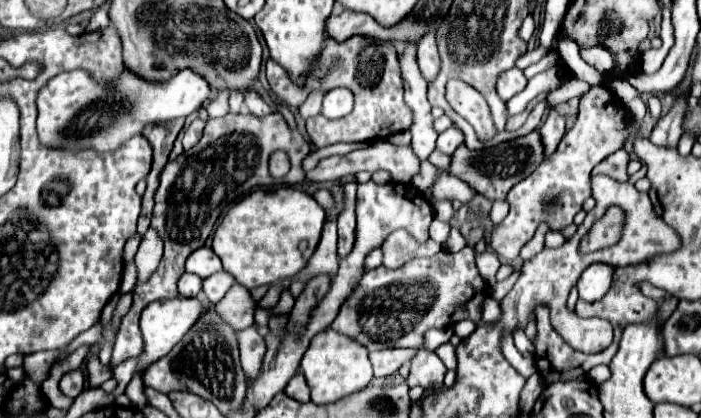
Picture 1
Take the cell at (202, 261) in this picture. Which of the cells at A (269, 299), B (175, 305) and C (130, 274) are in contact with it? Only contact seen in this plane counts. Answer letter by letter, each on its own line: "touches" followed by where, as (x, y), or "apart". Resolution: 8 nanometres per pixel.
A: apart
B: apart
C: apart

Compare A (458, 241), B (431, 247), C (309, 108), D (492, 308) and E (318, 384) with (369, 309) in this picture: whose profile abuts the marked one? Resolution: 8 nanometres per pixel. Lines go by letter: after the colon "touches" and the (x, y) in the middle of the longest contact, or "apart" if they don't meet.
A: touches (454, 251)
B: touches (409, 261)
C: apart
D: touches (483, 307)
E: touches (350, 337)

